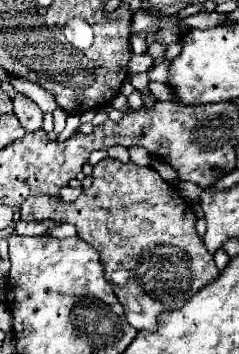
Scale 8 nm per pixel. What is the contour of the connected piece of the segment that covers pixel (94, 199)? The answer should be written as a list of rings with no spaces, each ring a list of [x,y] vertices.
[[[102,159],[94,165],[94,181],[82,195],[66,203],[54,195],[30,195],[22,203],[22,221],[60,221],[72,223],[78,231],[78,237],[92,245],[104,263],[106,279],[114,287],[114,295],[124,307],[128,323],[136,329],[156,331],[156,317],[162,311],[180,309],[194,293],[198,293],[206,283],[218,277],[218,267],[212,259],[212,253],[204,247],[196,233],[196,216],[191,204],[188,204],[178,189],[166,183],[152,167],[140,167],[136,163],[120,163],[116,159]]]

